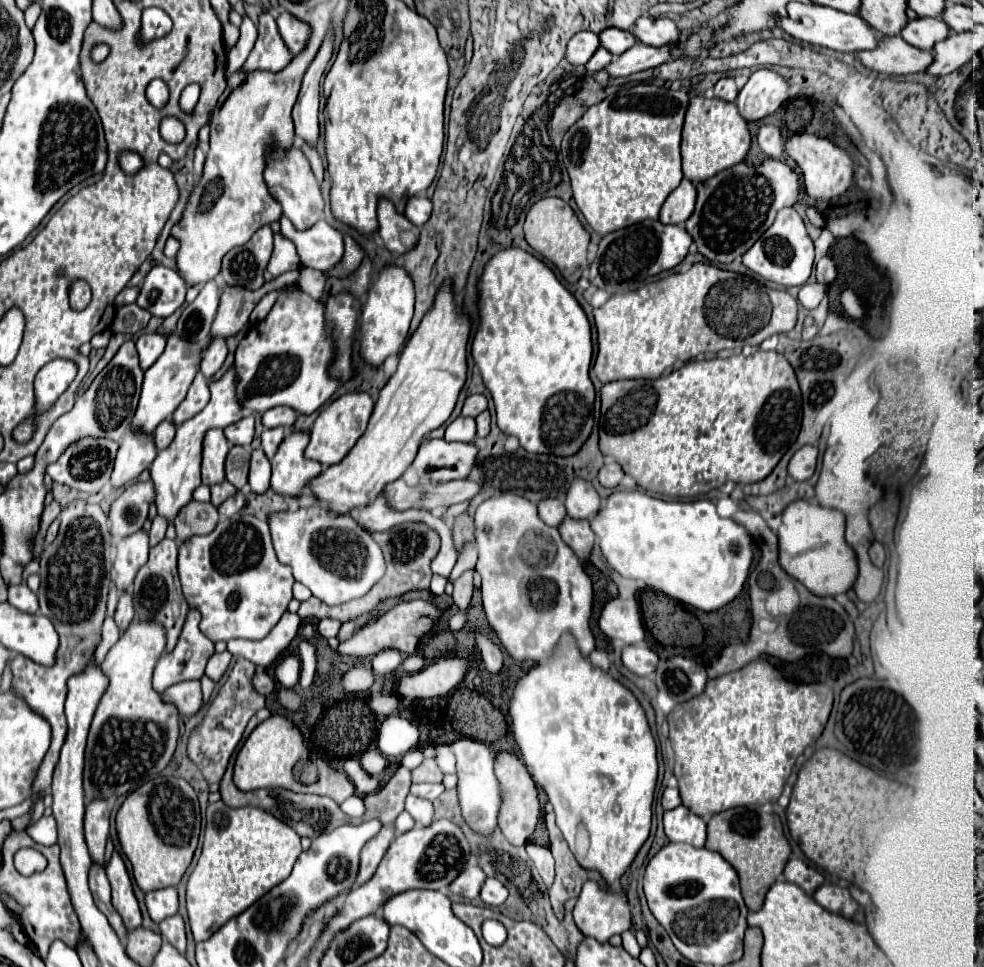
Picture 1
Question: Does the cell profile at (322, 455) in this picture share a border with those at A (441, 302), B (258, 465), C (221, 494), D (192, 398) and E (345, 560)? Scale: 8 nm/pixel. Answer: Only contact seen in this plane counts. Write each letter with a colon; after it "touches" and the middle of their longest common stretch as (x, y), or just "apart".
A: touches (356, 441)
B: apart
C: apart
D: apart
E: apart

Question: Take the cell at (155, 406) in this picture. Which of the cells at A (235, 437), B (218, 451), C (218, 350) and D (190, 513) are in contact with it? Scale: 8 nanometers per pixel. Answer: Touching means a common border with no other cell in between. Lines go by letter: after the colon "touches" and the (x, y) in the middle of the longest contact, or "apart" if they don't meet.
A: apart
B: apart
C: touches (201, 358)
D: apart

